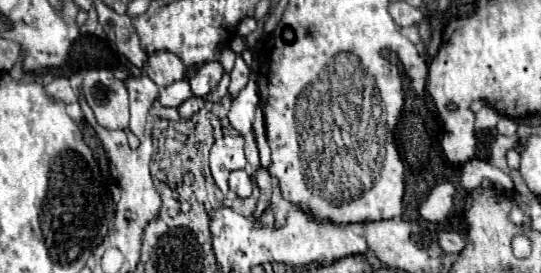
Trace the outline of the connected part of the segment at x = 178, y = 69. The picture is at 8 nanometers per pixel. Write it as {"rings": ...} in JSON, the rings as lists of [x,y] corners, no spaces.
{"rings":[[[158,51],[148,55],[144,67],[146,75],[162,89],[174,81],[180,81],[186,77],[186,67],[184,63],[170,51]]]}

